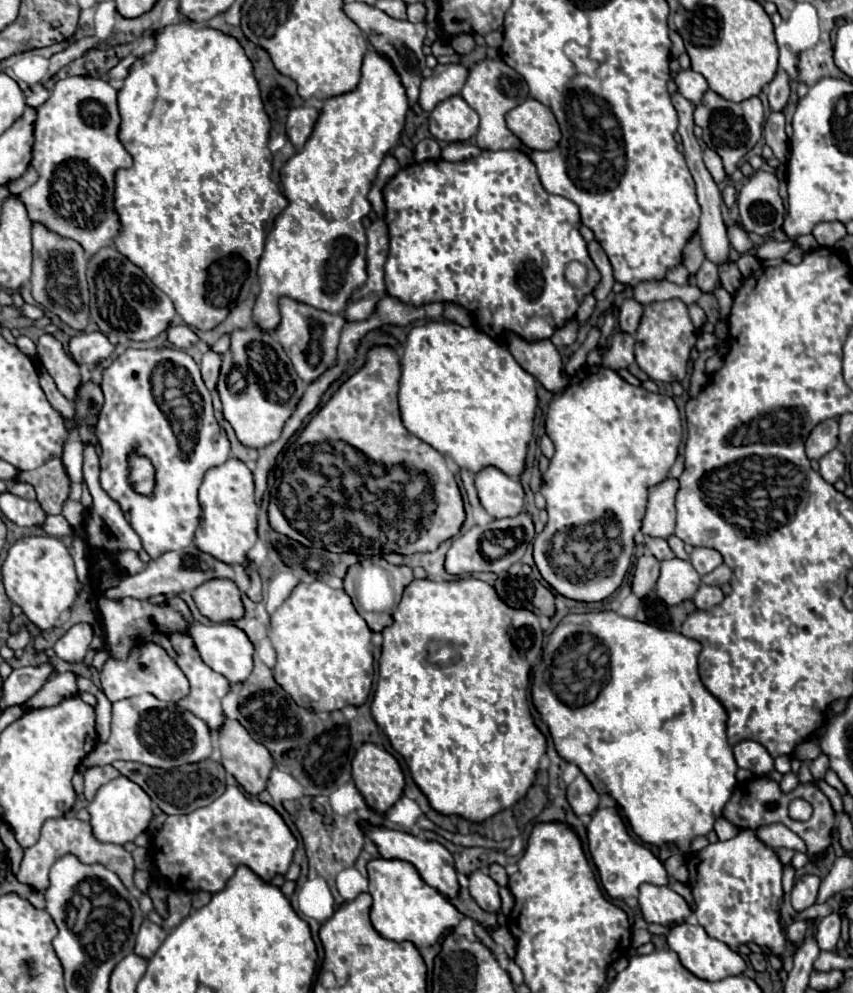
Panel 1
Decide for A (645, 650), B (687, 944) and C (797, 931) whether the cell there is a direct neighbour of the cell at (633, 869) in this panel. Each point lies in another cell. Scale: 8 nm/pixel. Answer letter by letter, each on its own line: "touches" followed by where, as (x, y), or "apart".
A: touches (630, 829)
B: apart
C: apart

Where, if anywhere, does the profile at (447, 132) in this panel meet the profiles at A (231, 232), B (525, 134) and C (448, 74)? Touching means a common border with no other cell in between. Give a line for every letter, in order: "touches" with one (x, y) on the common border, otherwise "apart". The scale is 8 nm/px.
A: apart
B: apart
C: touches (443, 100)

